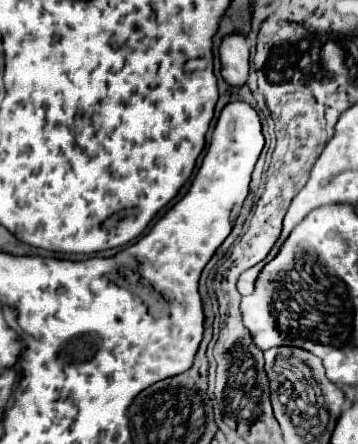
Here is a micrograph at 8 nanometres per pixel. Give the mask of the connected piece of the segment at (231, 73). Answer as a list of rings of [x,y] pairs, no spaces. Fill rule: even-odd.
[[[227,35],[219,47],[221,53],[221,75],[233,85],[241,87],[249,77],[249,45],[243,35]]]

